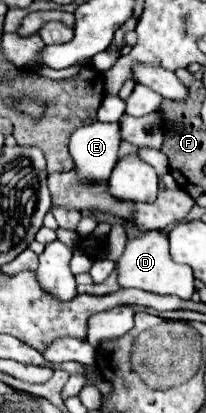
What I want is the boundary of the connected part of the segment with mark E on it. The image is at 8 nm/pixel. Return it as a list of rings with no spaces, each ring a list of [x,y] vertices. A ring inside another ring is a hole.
[[[95,122],[73,132],[69,152],[81,180],[107,180],[117,162],[119,144],[119,122]]]

